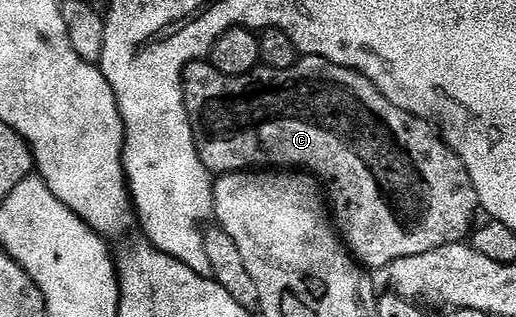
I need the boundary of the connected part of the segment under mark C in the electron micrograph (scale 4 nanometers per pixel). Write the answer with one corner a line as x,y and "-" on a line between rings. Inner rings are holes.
303,55
293,65
293,69
269,69
263,67
250,71
241,77
229,77
211,66
210,62
200,61
188,63
183,70
183,104
189,117
189,125
193,129
193,137
197,145
197,153
212,176
232,175
238,171
253,171
256,169
302,169
315,176
325,188
330,210
333,212
333,223
337,228
346,248
364,268
390,268
393,261
401,261
403,257
417,257
418,253
429,253
429,249
441,249
445,245
464,242
476,226
475,211
480,210
477,189
473,189
473,181
465,169
465,165
451,148
443,142
442,135
432,124
424,119
397,109
372,85
361,73
348,67
337,65
328,59
316,55

